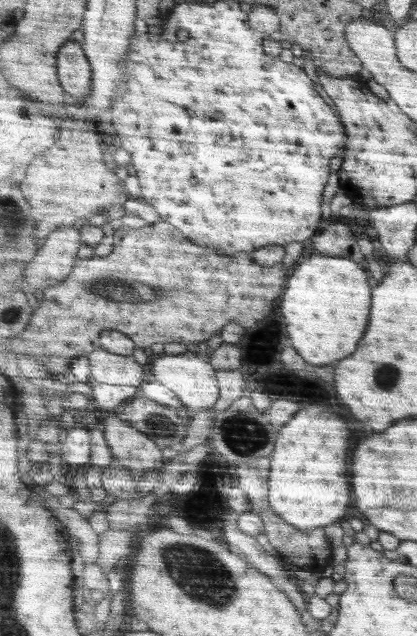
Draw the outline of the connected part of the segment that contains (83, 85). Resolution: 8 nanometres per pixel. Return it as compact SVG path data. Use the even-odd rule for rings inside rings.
M68 41L59 53L56 65L62 86L76 100L84 100L92 94L92 63L86 54L84 44Z

